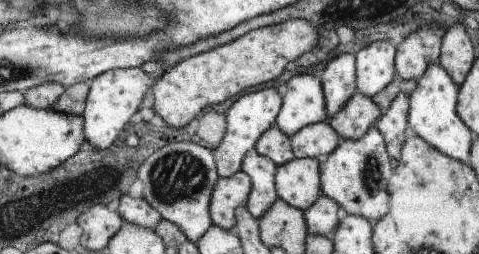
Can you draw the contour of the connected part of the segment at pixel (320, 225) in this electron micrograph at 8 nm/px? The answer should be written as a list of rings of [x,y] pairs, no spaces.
[[[319,193],[302,211],[307,233],[330,236],[337,226],[341,212],[340,206],[331,197]]]

